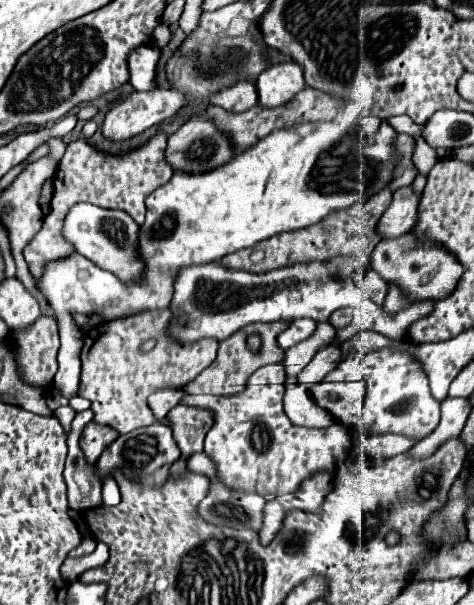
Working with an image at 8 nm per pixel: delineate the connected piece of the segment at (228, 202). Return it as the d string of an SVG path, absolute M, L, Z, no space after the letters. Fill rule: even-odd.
M381 122L379 134L353 148L353 136L347 124L305 124L275 130L271 136L259 140L255 148L235 154L227 164L215 170L191 176L173 172L173 178L147 198L147 218L145 224L139 226L137 244L145 262L141 280L121 282L113 272L99 268L81 254L45 264L43 276L35 280L35 284L55 310L59 324L59 370L53 378L53 386L65 398L77 394L83 340L78 337L73 314L99 314L105 320L115 320L151 308L167 308L181 266L219 262L223 256L251 248L273 234L315 224L333 208L339 210L365 200L369 184L373 192L373 172L381 170L379 190L393 178L393 136L395 130L387 122Z

